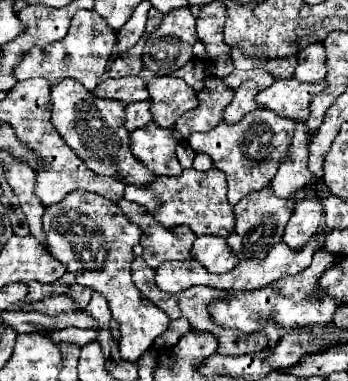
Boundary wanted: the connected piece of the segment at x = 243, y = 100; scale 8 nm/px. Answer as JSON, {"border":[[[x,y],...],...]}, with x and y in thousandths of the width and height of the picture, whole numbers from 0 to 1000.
{"border":[[[713,213],[695,218],[684,234],[672,234],[667,270],[644,286],[638,318],[644,323],[684,323],[701,302],[741,286],[741,270],[736,270],[736,244],[741,239],[747,234],[730,218],[713,218]]]}

